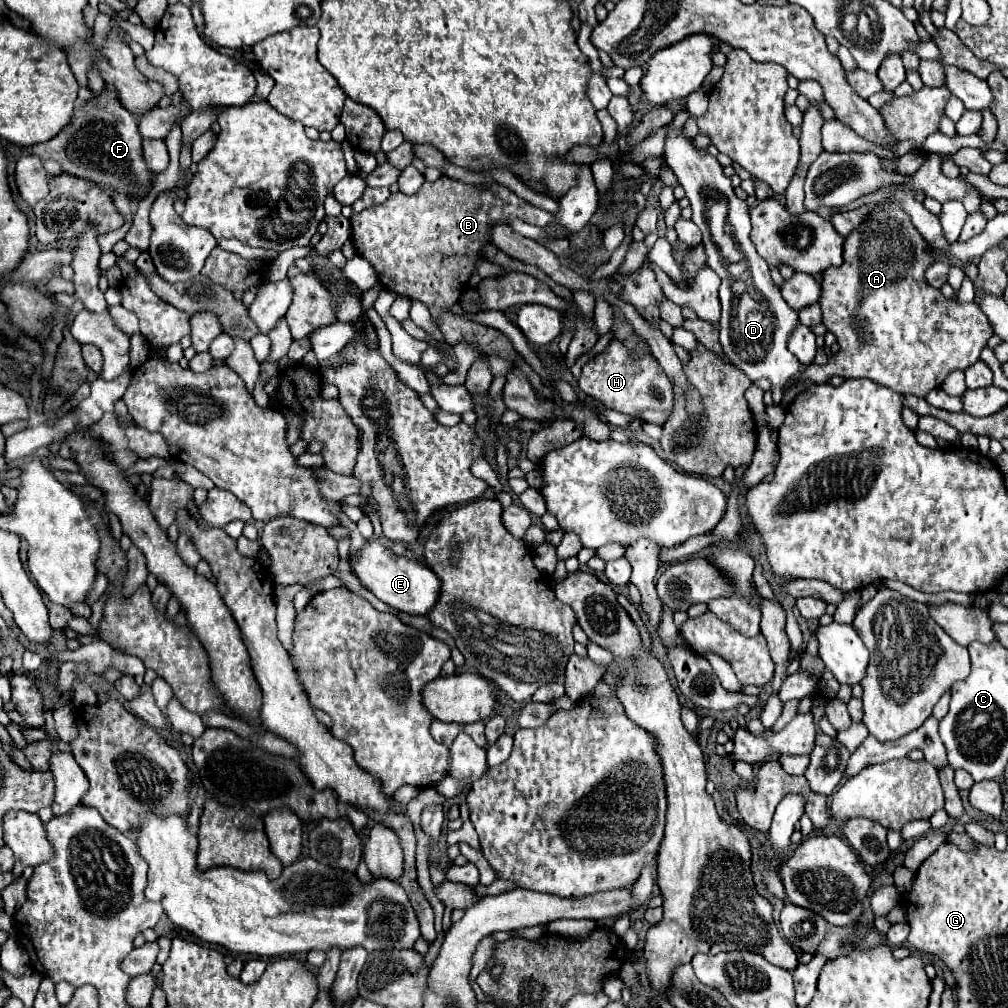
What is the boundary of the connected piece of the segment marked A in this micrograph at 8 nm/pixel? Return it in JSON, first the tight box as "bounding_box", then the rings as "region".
{"bounding_box":[803,204,993,398],"region":[[[881,204],[883,208],[873,212],[861,228],[855,228],[845,238],[845,262],[839,268],[827,268],[823,272],[821,282],[821,298],[819,306],[823,312],[823,324],[829,332],[837,336],[839,354],[833,356],[827,364],[807,366],[803,378],[809,378],[817,384],[829,382],[831,376],[841,378],[869,378],[881,386],[891,388],[899,394],[915,394],[925,398],[933,388],[939,388],[945,376],[959,368],[979,360],[981,348],[993,336],[993,328],[983,314],[983,310],[975,304],[961,304],[945,298],[937,288],[925,282],[925,270],[931,266],[929,246],[923,236],[913,228],[909,216],[897,208],[897,204]]]}

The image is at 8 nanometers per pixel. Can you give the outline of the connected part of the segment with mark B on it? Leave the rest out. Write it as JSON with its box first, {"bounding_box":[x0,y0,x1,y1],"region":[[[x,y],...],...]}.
{"bounding_box":[349,176,553,399],"region":[[[441,176],[437,182],[425,182],[411,196],[395,192],[389,200],[385,200],[385,204],[351,214],[349,220],[353,228],[353,244],[359,256],[369,260],[375,268],[379,282],[399,296],[425,302],[431,316],[441,318],[439,330],[449,346],[467,342],[487,352],[487,356],[491,354],[511,362],[515,368],[525,372],[537,393],[553,399],[551,389],[544,386],[540,376],[523,360],[523,356],[515,352],[511,340],[503,332],[449,314],[449,308],[463,294],[467,280],[475,274],[475,260],[479,258],[481,244],[489,240],[489,224],[495,224],[497,220],[509,222],[513,216],[541,228],[553,224],[551,212],[527,204],[503,184],[491,182],[491,188],[485,188]]]}

